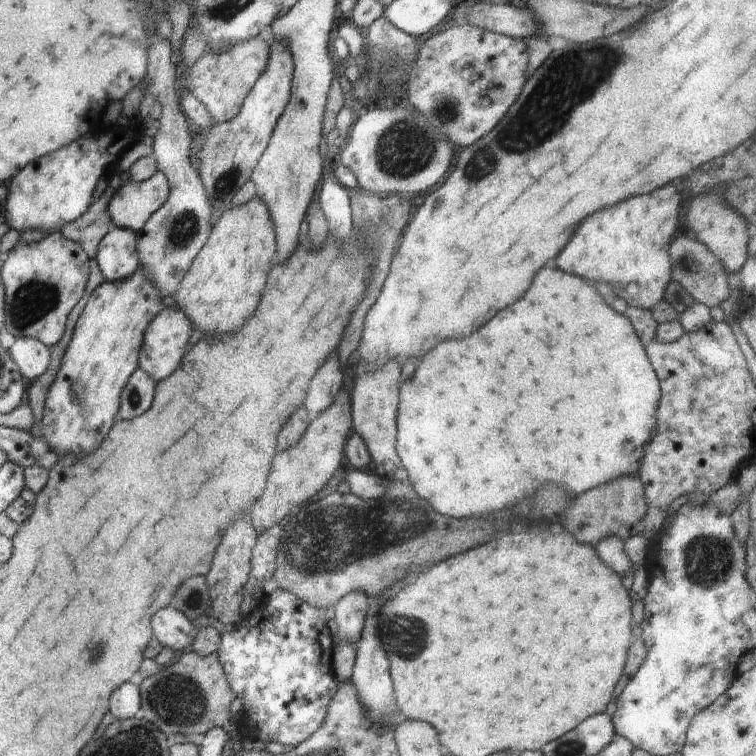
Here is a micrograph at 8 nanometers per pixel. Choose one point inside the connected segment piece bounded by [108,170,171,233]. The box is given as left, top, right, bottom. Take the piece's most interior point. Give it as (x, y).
(134, 202)

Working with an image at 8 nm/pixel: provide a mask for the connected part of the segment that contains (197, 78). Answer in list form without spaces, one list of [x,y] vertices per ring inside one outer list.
[[[260,34],[246,38],[226,50],[208,51],[192,68],[184,68],[180,76],[183,90],[199,98],[215,123],[232,120],[240,112],[244,99],[258,78],[264,74],[270,60],[271,47]]]

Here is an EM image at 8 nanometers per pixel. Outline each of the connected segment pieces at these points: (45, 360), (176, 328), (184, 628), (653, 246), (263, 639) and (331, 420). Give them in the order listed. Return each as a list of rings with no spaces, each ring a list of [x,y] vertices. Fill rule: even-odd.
[[[17,338],[10,350],[18,370],[31,382],[42,376],[50,365],[50,348],[36,338]]]
[[[166,307],[162,312],[158,312],[154,320],[150,322],[150,326],[146,328],[142,350],[138,352],[138,367],[150,374],[156,382],[170,376],[186,352],[190,334],[192,334],[190,320],[182,310],[177,307]]]
[[[162,608],[154,614],[150,620],[152,634],[163,647],[172,648],[180,652],[188,648],[196,640],[198,629],[194,627],[192,620],[186,618],[186,614],[178,612],[176,608]]]
[[[668,184],[668,186],[658,188],[654,194],[634,196],[606,210],[594,212],[592,216],[582,220],[582,224],[578,226],[570,242],[564,246],[562,254],[556,258],[557,268],[590,282],[611,284],[629,307],[652,310],[660,300],[663,300],[666,287],[672,278],[669,250],[672,238],[678,229],[680,202],[678,190],[672,184]]]
[[[276,588],[265,595],[247,617],[241,618],[234,630],[221,634],[217,650],[220,664],[228,673],[236,697],[244,699],[245,728],[252,730],[257,740],[280,742],[291,748],[310,738],[324,722],[329,702],[340,684],[332,666],[334,638],[326,625],[325,615],[325,609],[310,606],[288,590]]]
[[[342,388],[336,402],[326,409],[326,412],[322,412],[322,416],[316,416],[306,426],[306,432],[302,434],[298,444],[274,456],[266,488],[254,504],[254,510],[250,514],[252,518],[249,518],[257,533],[263,533],[275,523],[285,521],[297,508],[311,502],[328,484],[338,466],[345,461],[345,444],[352,430],[351,397],[350,393]]]

